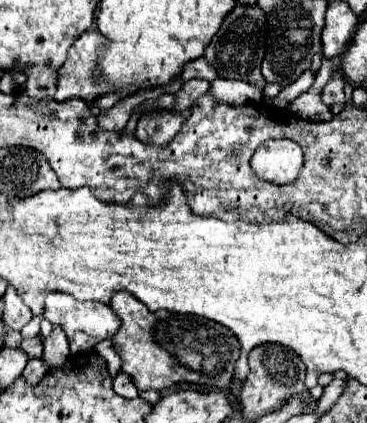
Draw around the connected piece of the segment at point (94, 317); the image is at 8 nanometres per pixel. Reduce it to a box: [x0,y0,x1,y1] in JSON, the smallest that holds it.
[44,292,120,354]

